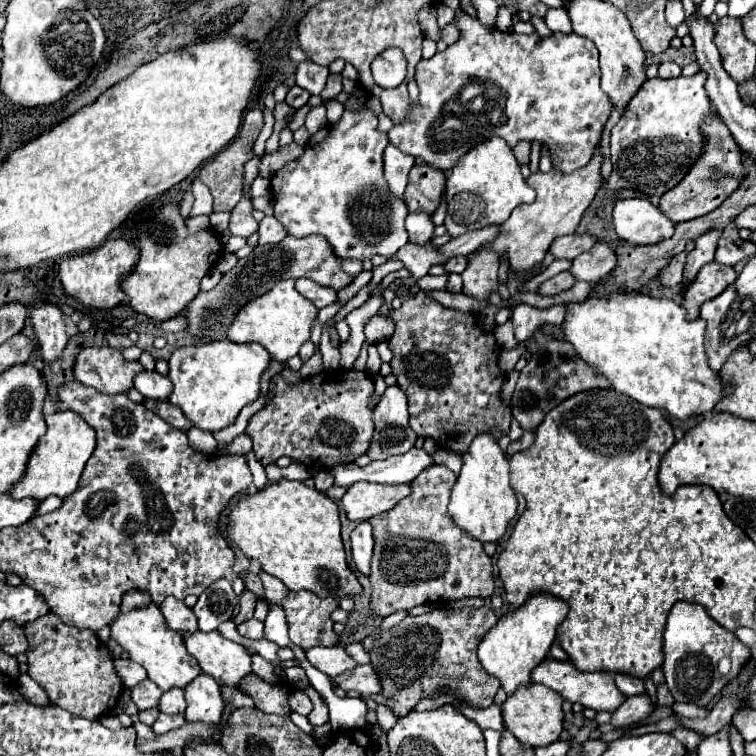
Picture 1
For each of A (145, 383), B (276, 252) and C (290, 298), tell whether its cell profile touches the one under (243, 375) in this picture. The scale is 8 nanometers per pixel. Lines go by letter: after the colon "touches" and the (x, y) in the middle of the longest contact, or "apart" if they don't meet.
A: touches (172, 385)
B: touches (210, 342)
C: touches (250, 342)

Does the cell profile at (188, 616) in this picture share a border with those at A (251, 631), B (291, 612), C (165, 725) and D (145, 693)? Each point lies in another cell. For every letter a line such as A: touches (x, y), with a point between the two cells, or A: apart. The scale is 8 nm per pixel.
A: apart
B: apart
C: apart
D: apart

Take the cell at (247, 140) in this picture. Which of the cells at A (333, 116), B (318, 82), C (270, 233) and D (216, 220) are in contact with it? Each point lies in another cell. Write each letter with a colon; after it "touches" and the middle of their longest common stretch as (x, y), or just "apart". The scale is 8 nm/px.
A: apart
B: apart
C: apart
D: touches (221, 211)

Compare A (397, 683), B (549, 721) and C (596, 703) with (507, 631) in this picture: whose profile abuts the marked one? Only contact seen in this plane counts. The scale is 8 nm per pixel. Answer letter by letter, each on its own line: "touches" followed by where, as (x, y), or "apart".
A: touches (479, 659)
B: touches (517, 687)
C: touches (536, 666)

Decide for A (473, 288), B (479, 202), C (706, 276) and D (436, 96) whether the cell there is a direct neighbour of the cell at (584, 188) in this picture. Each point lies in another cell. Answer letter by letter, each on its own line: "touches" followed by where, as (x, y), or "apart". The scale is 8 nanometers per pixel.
A: touches (492, 250)
B: touches (523, 203)
C: apart
D: touches (578, 168)

